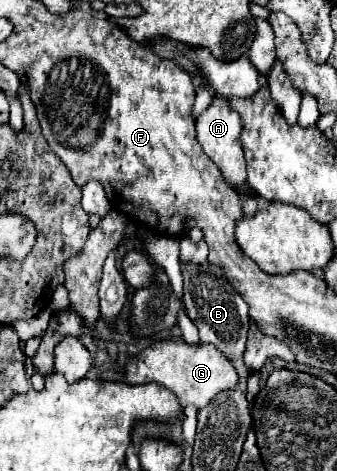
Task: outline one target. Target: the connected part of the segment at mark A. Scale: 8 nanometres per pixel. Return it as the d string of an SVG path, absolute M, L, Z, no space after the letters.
M216 98L196 120L196 138L202 146L202 150L222 170L224 180L228 180L228 184L232 184L232 186L240 186L246 182L246 162L242 156L240 132L242 132L242 120L240 120L238 112L234 112L230 108L226 98Z

